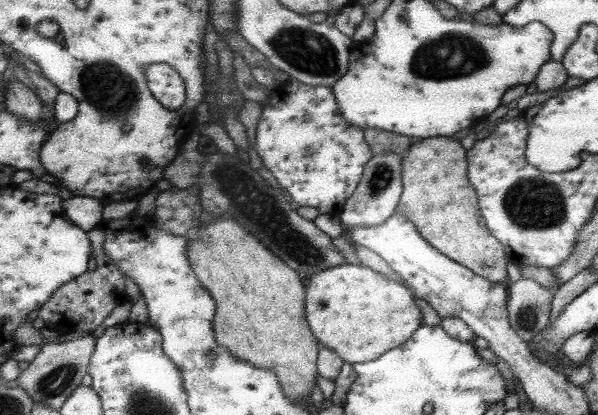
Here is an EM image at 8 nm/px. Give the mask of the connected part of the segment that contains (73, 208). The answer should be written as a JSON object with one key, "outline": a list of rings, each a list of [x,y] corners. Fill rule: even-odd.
{"outline":[[[74,195],[63,200],[63,204],[71,221],[86,231],[98,228],[98,225],[105,219],[106,207],[104,201],[98,198]]]}

